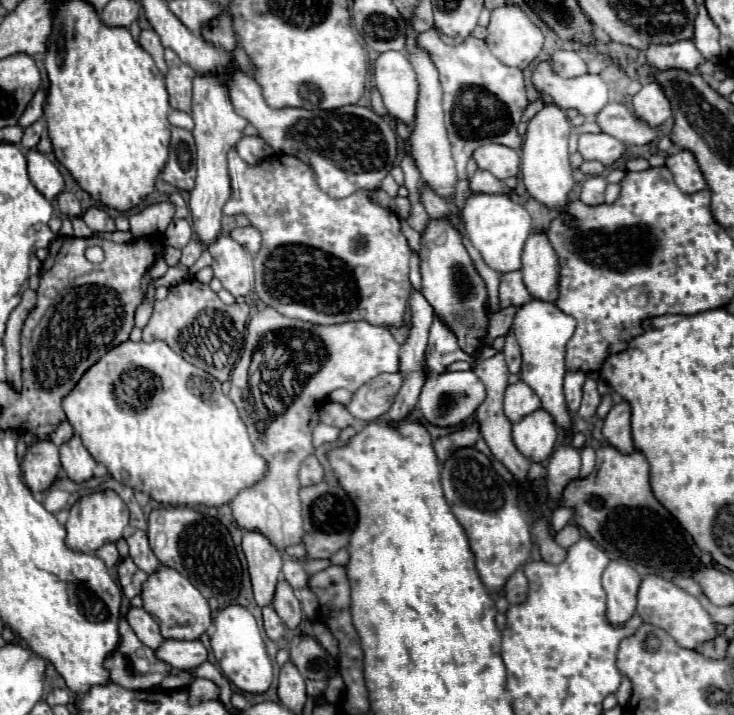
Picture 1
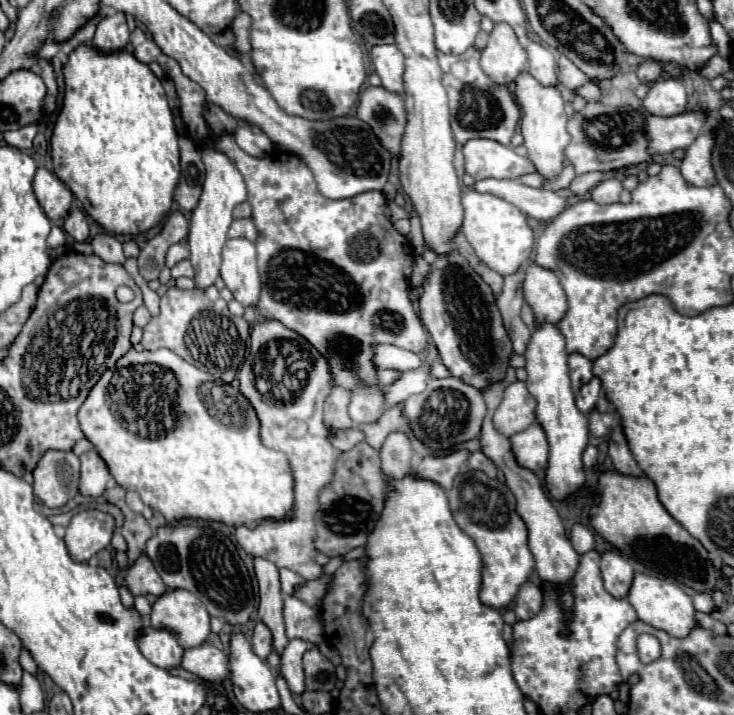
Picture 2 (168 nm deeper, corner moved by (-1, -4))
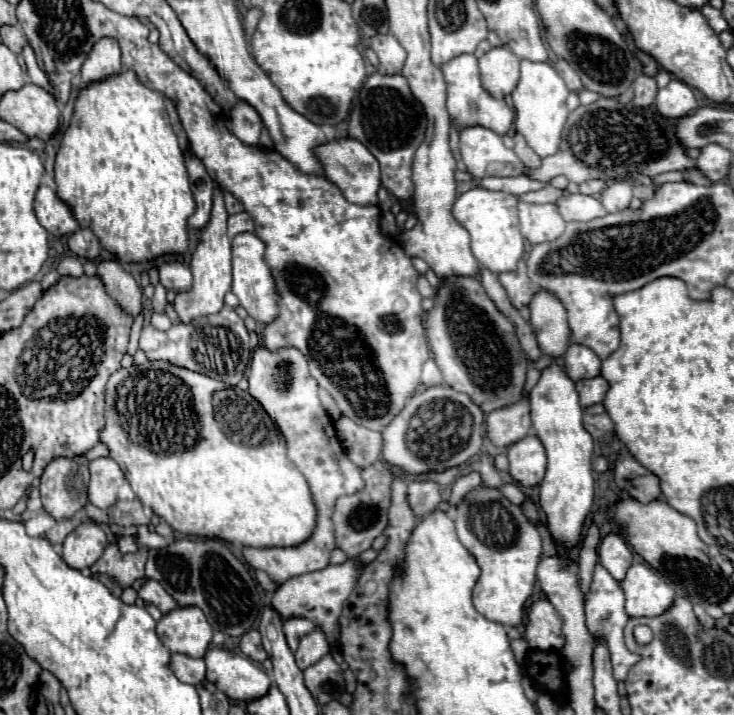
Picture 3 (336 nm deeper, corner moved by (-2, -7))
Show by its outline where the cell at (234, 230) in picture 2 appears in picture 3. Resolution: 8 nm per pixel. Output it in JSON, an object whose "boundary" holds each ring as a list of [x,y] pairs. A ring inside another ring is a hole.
{"boundary":[[[246,211],[228,217],[228,237],[236,237],[238,233],[246,231],[254,231],[254,221]]]}

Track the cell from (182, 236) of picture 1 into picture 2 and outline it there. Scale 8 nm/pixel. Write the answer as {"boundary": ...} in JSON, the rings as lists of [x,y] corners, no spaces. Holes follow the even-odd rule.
{"boundary":[[[173,244],[171,248],[169,248],[169,252],[167,252],[167,266],[169,268],[173,268],[179,260],[183,260],[183,258],[187,258],[189,256],[189,248],[185,246],[185,244]]]}

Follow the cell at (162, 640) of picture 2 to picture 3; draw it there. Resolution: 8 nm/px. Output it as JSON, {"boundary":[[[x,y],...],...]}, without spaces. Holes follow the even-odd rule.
{"boundary":[[[172,655],[170,659],[172,671],[174,675],[182,681],[182,683],[190,683],[190,685],[198,685],[206,679],[206,665],[204,659],[192,659],[186,655]]]}

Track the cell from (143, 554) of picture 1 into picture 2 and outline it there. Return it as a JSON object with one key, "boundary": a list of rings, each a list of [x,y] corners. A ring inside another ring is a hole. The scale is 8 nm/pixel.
{"boundary":[[[143,552],[135,562],[133,566],[129,568],[127,576],[125,576],[125,582],[131,590],[133,596],[139,596],[139,594],[153,594],[153,596],[161,596],[167,586],[165,582],[161,580],[161,576],[155,572],[155,566],[153,562],[147,558],[147,554]]]}

